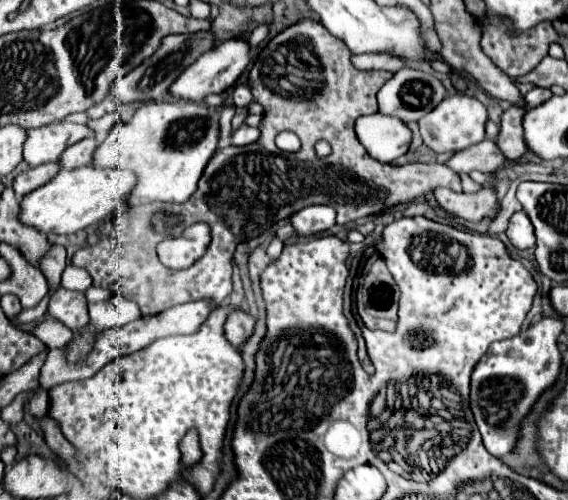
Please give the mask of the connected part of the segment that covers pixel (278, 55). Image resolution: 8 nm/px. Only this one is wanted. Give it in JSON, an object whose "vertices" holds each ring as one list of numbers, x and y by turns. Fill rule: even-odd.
{"vertices":[[301,19,295,25,281,31,275,39,267,43,267,47,259,53,253,69,249,71,249,89,257,103,265,107,263,123,261,123,261,141,247,145,247,147,221,147,211,157,209,165,205,167,205,173,201,175,197,193,189,197,189,201,181,205,167,203,163,205,163,211,157,213,155,205,139,205,137,209,129,209,127,213,119,215,113,221,101,223,103,229,97,229,99,241,97,245,85,245,75,251,73,265,81,269,89,269,89,275,93,277,93,285,111,289,111,275,123,289,125,283,133,281,137,273,137,295,147,293,151,295,151,315,157,315,177,303,189,303,189,301,209,301,213,307,217,307,221,301,225,301,231,293,231,261,237,243,243,243,247,239,257,237,265,229,273,225,277,219,285,219,293,215,295,211,323,203,331,205,337,211,337,225,347,225,351,221,357,221,361,217,373,215,383,211,385,207,393,207,399,203,415,201,417,197,423,197,425,191,433,191,435,187,449,187,453,191,461,191,461,179,455,171,451,171,447,165,439,163,407,163,407,165,389,165,379,163,373,159,365,147,361,147,357,135,355,135,355,121,361,115,371,115,377,111,377,91,389,81,393,73,389,71,359,71,351,63,351,53,345,43,341,43,337,37,333,37,319,21,315,19],[321,81,321,87,315,89,311,99,299,99,309,97,309,83],[281,131,293,131,301,139,301,151,299,153,281,153,275,145,275,137],[319,139,327,139,333,147,333,155,327,159,317,159,313,145],[193,223,207,223,211,227,211,245,207,253,189,269,185,271,171,271,161,265,157,259,155,247,159,241,179,237,189,225]]}

